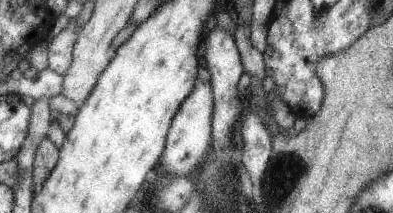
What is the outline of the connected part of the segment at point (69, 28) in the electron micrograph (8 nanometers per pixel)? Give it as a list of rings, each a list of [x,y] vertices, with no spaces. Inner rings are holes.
[[[70,19],[67,26],[56,36],[49,39],[47,44],[46,66],[58,75],[62,75],[72,61],[72,48],[78,37],[78,24]]]

